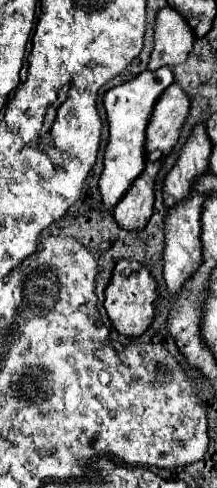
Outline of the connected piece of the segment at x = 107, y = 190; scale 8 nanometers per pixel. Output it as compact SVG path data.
M170 68L158 70L144 70L134 80L124 82L116 88L110 88L104 96L104 108L108 114L110 126L110 140L104 150L104 172L100 176L100 194L106 208L114 208L118 200L126 194L132 182L142 174L146 166L146 126L152 116L154 104L158 102L160 94L174 82Z

